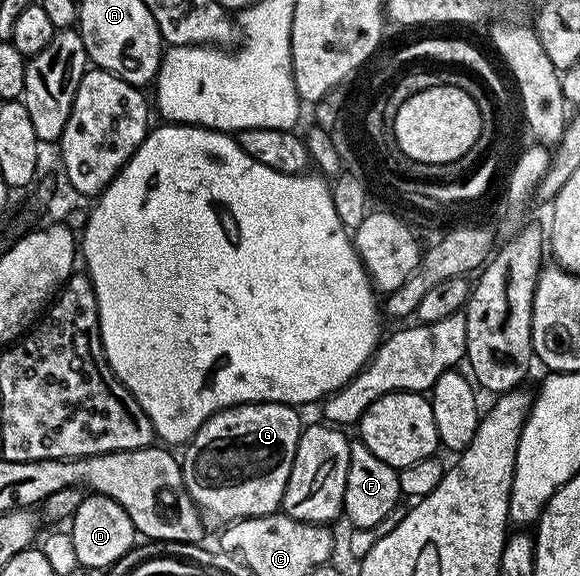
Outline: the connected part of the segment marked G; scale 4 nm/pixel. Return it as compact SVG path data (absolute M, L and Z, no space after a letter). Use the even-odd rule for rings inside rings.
M264 401L220 409L209 417L186 446L187 454L181 457L183 483L196 506L204 514L220 517L223 523L274 514L283 504L283 492L299 446L299 413L298 408L278 401Z

